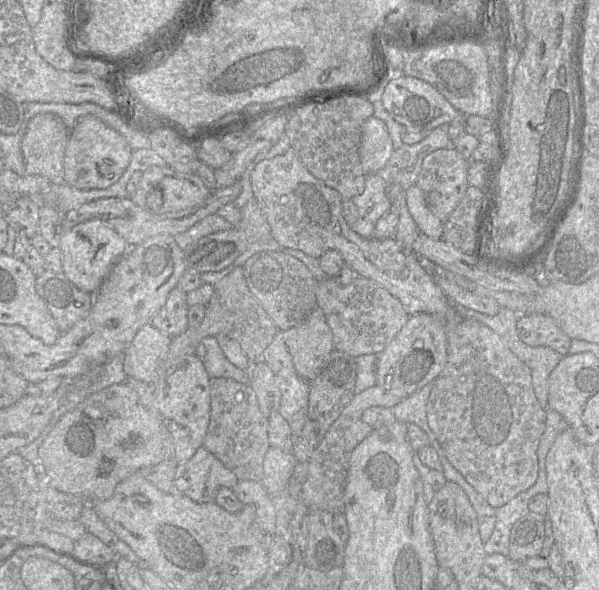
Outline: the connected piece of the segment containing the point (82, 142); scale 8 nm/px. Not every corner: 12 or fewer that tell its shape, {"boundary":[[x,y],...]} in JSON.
{"boundary":[[100,119],[69,133],[63,181],[105,189],[133,149]]}

